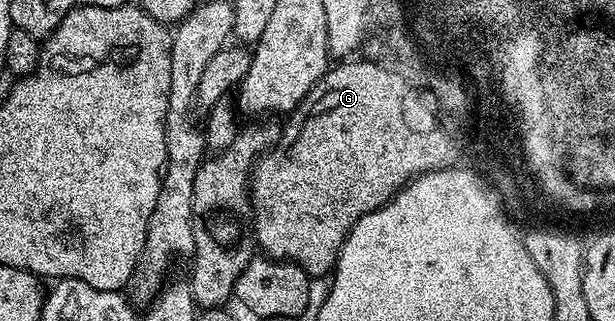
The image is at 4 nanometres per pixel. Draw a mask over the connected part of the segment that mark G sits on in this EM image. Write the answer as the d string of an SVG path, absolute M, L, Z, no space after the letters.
M357 58L353 64L340 62L337 66L329 67L322 79L311 88L306 98L287 117L288 125L283 125L280 140L273 144L263 156L257 159L250 172L250 199L252 201L251 231L254 233L255 243L263 255L274 260L289 260L296 264L309 277L328 276L336 267L336 259L348 232L363 216L378 210L383 204L388 204L394 196L394 189L399 185L402 188L408 183L411 172L424 168L424 160L420 160L420 152L424 152L424 144L432 148L432 140L436 140L436 132L432 132L432 95L427 87L417 86L402 74L384 68L363 58Z

